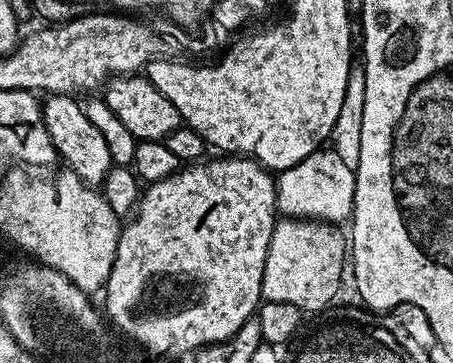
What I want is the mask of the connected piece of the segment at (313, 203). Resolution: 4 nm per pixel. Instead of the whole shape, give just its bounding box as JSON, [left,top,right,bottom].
[276,147,355,222]

